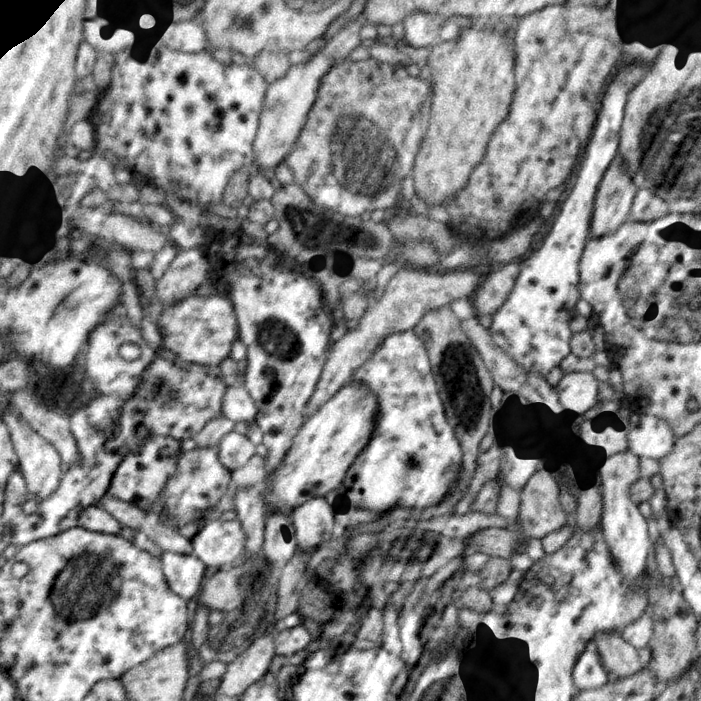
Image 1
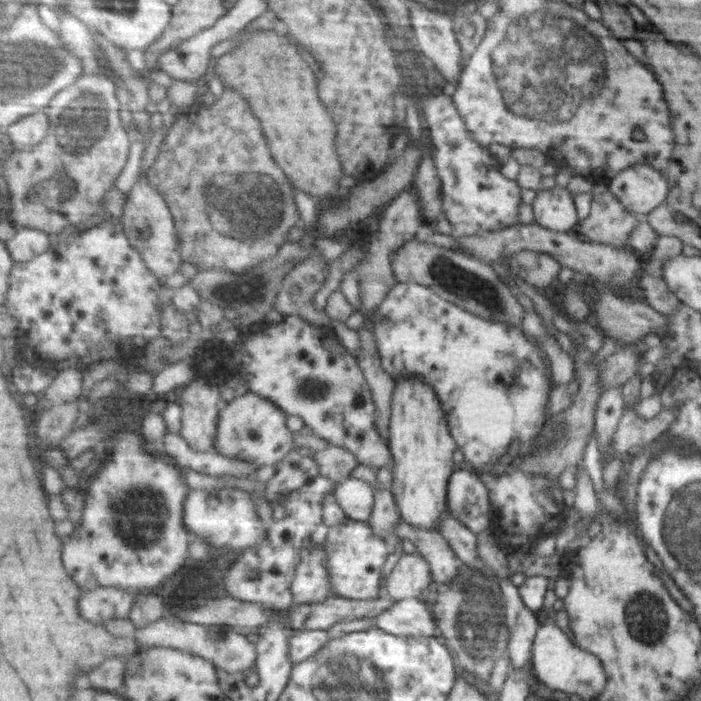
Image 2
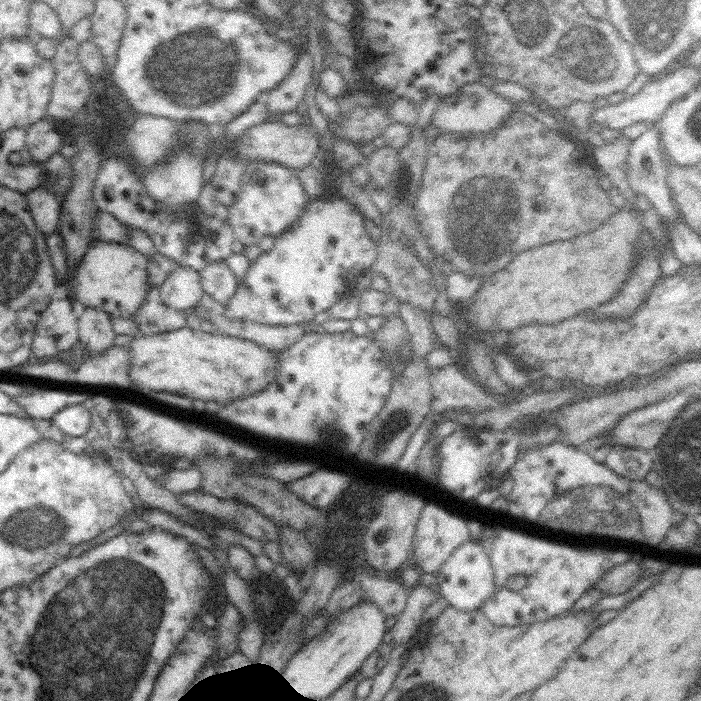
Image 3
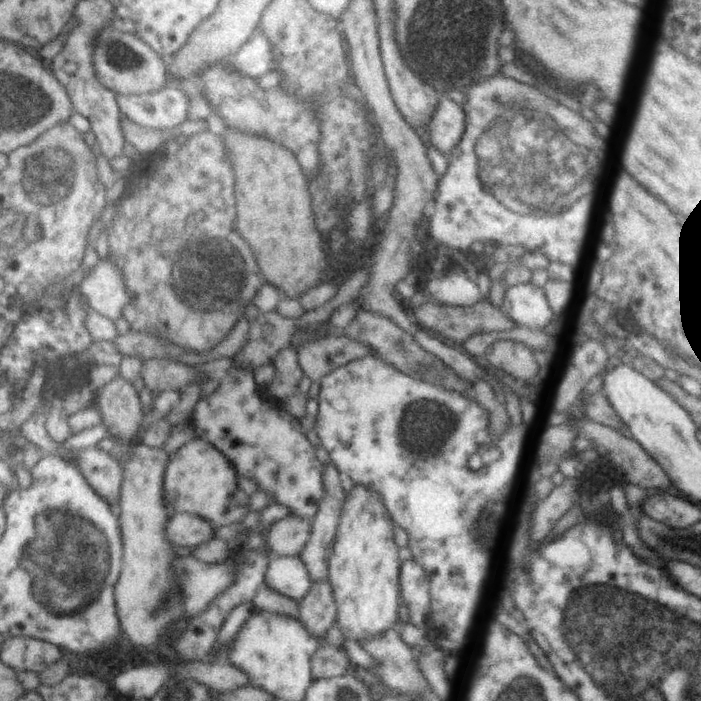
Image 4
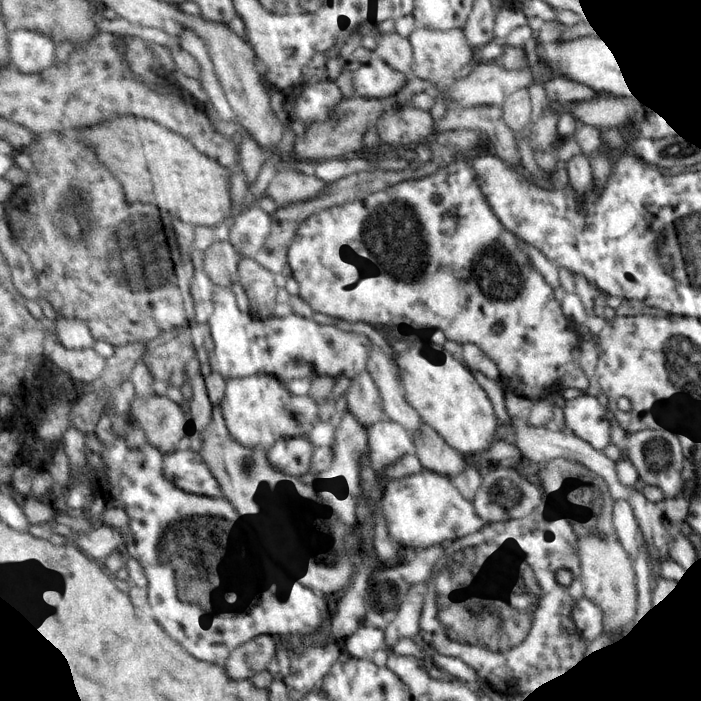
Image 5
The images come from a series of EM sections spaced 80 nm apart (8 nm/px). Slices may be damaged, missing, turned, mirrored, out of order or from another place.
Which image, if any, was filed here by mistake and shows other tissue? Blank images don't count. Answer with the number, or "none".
none

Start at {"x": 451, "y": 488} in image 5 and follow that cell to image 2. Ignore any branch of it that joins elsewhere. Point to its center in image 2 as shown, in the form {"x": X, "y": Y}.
{"x": 357, "y": 554}

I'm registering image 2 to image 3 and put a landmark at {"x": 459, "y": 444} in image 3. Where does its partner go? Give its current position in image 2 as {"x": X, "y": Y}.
{"x": 458, "y": 203}

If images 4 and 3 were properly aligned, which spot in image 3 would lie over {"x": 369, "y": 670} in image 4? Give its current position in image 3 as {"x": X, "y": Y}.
{"x": 84, "y": 362}

